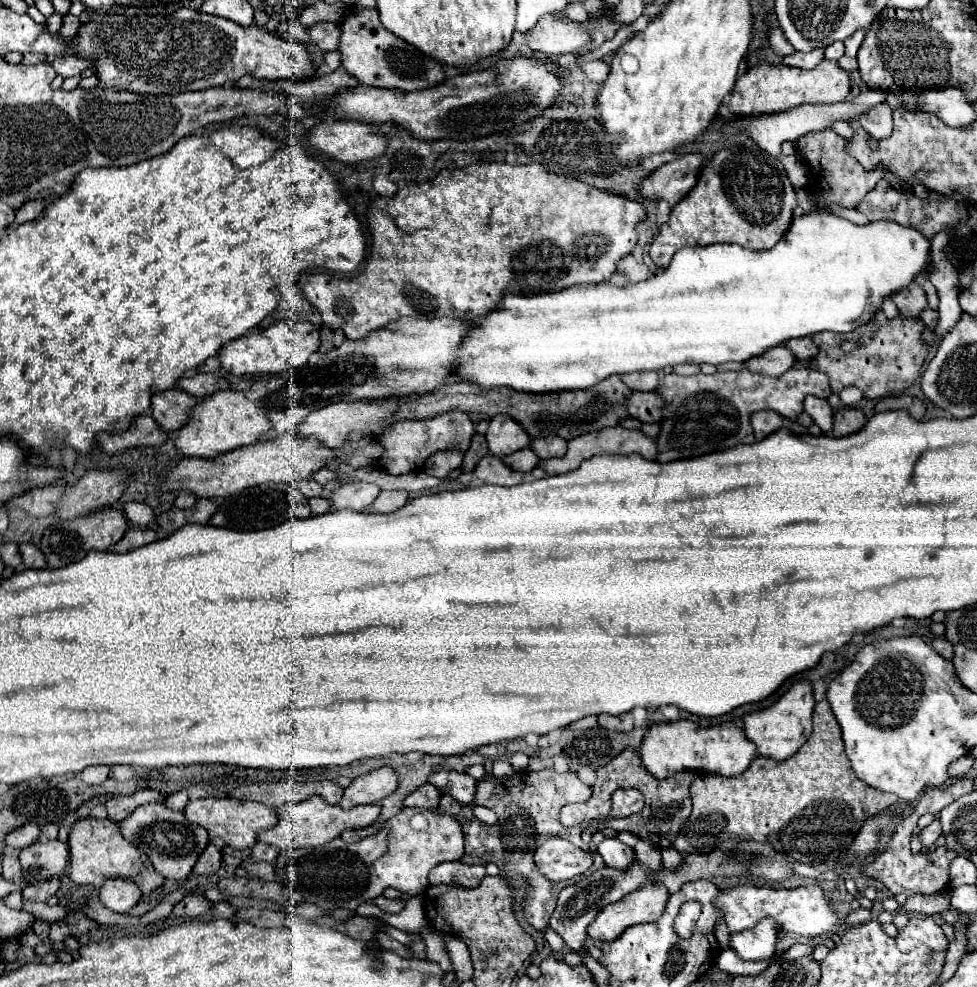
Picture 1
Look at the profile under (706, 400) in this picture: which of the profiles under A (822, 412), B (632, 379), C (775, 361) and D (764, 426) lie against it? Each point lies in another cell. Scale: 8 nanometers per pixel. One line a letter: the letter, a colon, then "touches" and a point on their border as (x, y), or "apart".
A: touches (812, 395)
B: touches (659, 382)
C: touches (767, 375)
D: touches (776, 412)

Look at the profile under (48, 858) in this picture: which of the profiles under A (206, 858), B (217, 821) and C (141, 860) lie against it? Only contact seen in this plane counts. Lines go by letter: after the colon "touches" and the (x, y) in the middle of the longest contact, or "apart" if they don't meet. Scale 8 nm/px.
A: apart
B: apart
C: touches (69, 857)

